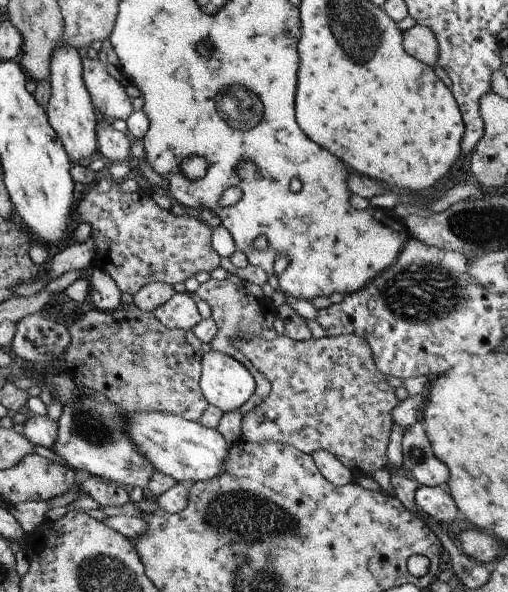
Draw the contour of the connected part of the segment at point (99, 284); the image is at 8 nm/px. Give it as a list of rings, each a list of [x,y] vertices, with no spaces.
[[[94,265],[89,285],[91,301],[98,310],[110,312],[124,306],[121,301],[122,291],[117,287],[115,280],[101,267]]]

